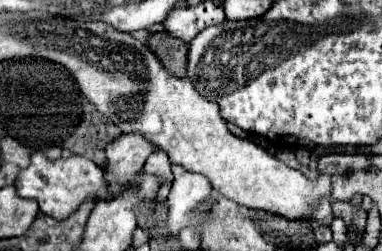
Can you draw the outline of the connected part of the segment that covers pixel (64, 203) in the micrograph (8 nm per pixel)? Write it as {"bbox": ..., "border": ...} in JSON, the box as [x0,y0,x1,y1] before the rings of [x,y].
{"bbox":[18,153,114,219],"border":[[[32,153],[32,163],[20,171],[18,175],[18,193],[22,197],[36,199],[42,213],[54,217],[54,219],[66,219],[84,201],[110,201],[114,195],[108,191],[108,183],[104,179],[104,171],[90,159],[72,155],[68,159],[56,159],[48,161],[42,153]]]}

